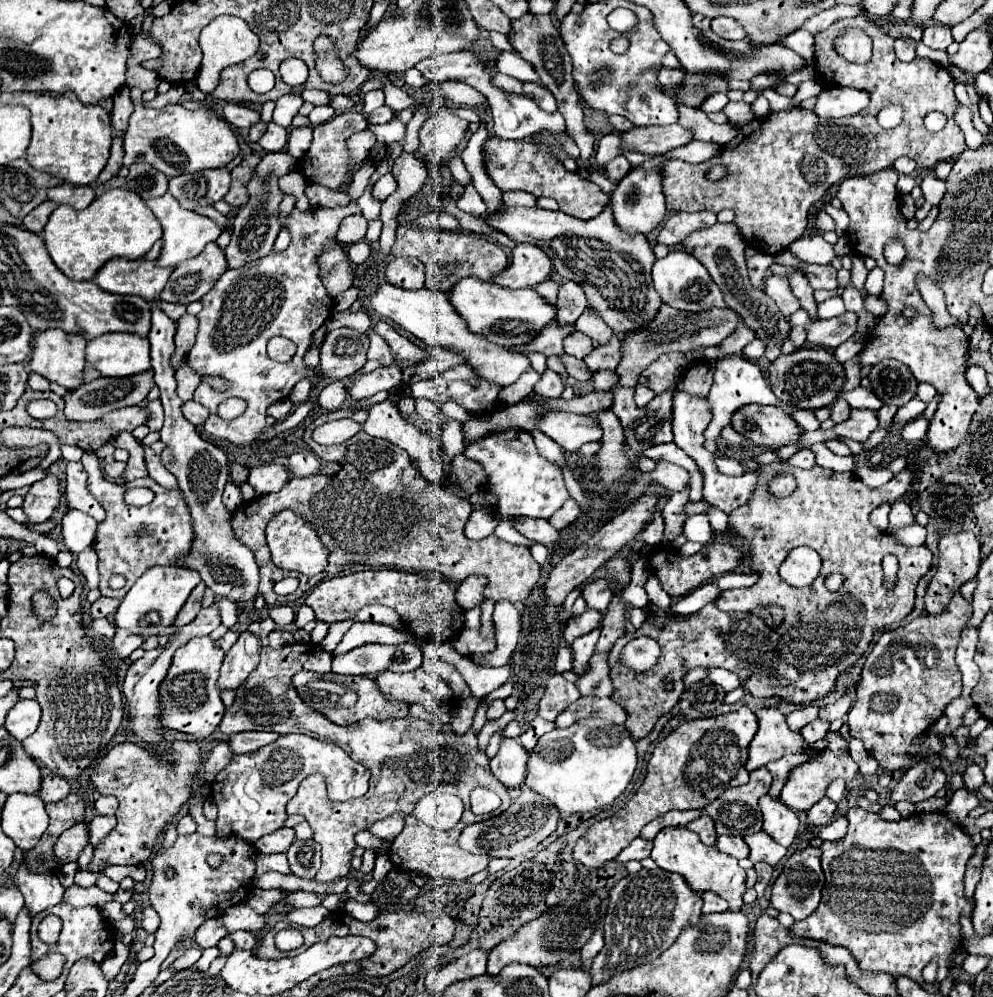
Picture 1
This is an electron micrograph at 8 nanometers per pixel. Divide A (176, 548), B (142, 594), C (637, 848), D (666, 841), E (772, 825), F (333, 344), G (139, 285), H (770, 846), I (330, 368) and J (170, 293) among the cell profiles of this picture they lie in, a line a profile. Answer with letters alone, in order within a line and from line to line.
A
B
C
D
E
F I
G
H
J

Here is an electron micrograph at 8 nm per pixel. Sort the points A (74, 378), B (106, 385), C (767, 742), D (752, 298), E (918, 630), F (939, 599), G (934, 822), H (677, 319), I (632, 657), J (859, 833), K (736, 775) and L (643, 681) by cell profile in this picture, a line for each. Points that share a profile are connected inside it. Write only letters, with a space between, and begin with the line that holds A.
A
B
C
D
E
F
G J
H
I
K
L

